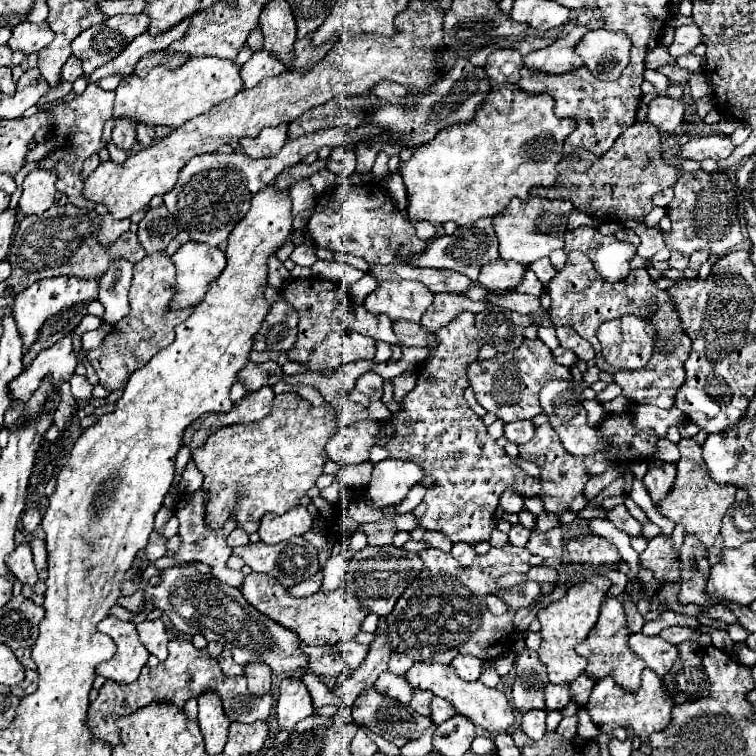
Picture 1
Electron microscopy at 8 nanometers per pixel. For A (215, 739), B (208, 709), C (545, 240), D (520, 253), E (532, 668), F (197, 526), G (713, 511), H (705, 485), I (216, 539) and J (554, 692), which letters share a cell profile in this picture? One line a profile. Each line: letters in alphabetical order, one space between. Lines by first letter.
A B
C D
E
F I
G H
J

